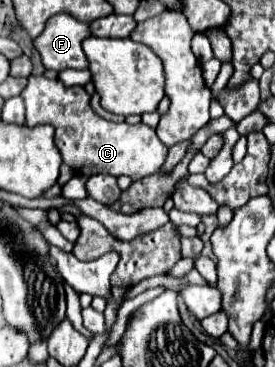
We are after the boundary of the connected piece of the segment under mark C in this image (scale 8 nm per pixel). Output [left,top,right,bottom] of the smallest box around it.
[20,76,168,180]

